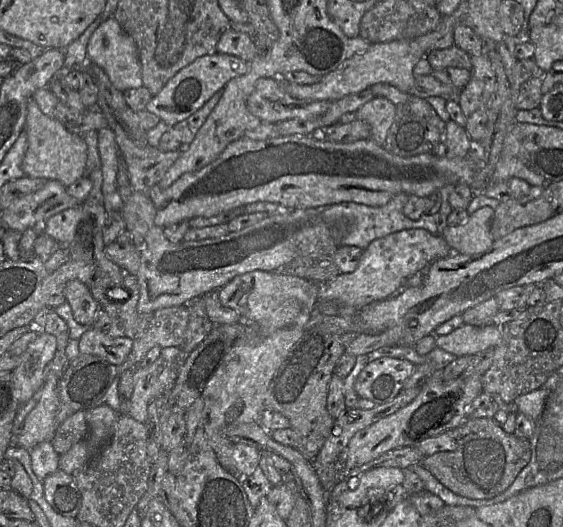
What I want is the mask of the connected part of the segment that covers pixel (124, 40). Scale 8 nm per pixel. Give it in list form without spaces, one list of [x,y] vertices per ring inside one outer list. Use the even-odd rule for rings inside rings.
[[[113,17],[103,21],[93,32],[88,42],[87,55],[88,60],[104,70],[112,85],[119,91],[143,86],[137,45]]]

